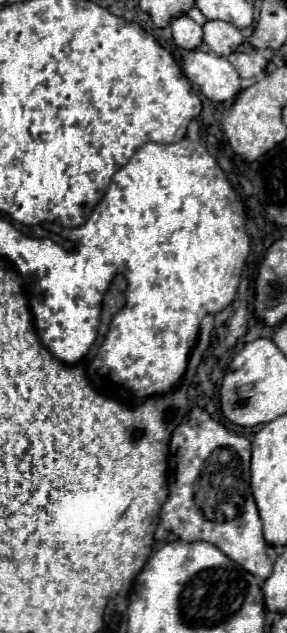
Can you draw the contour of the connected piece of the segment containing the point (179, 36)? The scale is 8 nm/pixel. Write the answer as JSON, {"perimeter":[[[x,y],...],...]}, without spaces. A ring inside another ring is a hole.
{"perimeter":[[[179,16],[171,22],[173,42],[183,50],[195,50],[203,44],[203,28],[189,16]]]}

